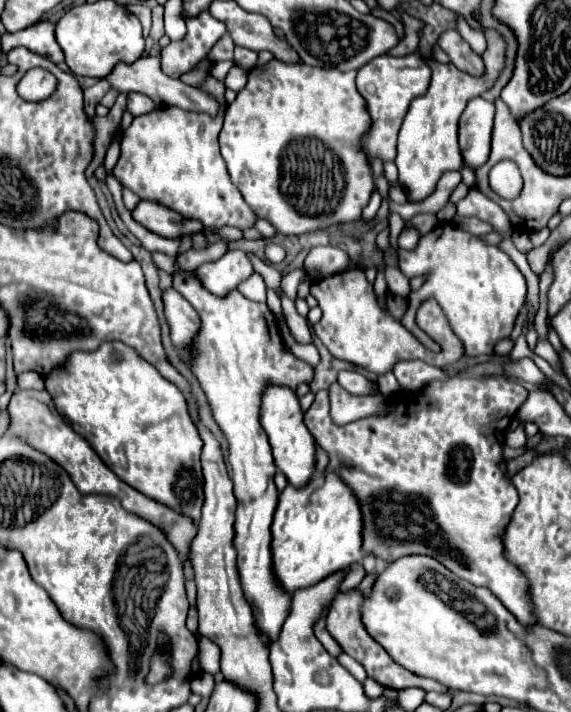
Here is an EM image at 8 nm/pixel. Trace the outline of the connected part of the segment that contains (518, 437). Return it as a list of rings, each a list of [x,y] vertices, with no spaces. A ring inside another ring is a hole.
[[[522,424],[514,430],[514,432],[508,432],[506,434],[506,444],[508,446],[512,446],[512,448],[522,448],[524,444],[526,444],[526,434],[524,434],[524,428],[522,428]]]

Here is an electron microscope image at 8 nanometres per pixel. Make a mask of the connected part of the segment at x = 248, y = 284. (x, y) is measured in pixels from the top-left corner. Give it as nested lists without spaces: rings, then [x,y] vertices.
[[[254,274],[254,276],[250,276],[250,280],[242,282],[238,290],[240,290],[248,300],[254,300],[254,302],[266,302],[266,285],[264,280],[262,280],[258,274]]]

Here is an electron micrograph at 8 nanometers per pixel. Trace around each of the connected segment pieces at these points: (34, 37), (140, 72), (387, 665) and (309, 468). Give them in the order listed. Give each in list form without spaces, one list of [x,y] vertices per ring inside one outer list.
[[[38,22],[26,30],[20,30],[16,34],[4,34],[2,36],[2,48],[4,50],[12,50],[24,46],[34,54],[40,54],[48,60],[52,60],[54,64],[62,64],[64,62],[64,52],[60,50],[56,38],[54,38],[54,24],[50,22]]]
[[[142,56],[134,64],[118,64],[106,80],[118,92],[126,92],[126,94],[128,92],[140,92],[140,94],[150,96],[160,106],[166,104],[166,106],[176,106],[176,108],[184,108],[184,110],[192,110],[192,112],[206,112],[210,116],[218,116],[220,108],[222,108],[220,102],[216,100],[216,96],[212,96],[210,92],[192,88],[192,86],[184,84],[182,80],[170,78],[168,74],[164,74],[160,68],[160,58],[154,58],[154,56]]]
[[[352,590],[348,594],[338,592],[330,604],[330,612],[328,612],[328,632],[330,636],[340,644],[340,648],[352,656],[356,662],[360,662],[364,666],[364,670],[368,672],[368,678],[380,682],[386,688],[394,688],[394,690],[406,690],[406,688],[422,688],[424,692],[448,692],[446,686],[438,684],[436,680],[430,678],[422,678],[422,676],[414,676],[412,672],[408,672],[406,668],[394,664],[394,660],[390,660],[388,652],[374,640],[370,638],[370,634],[366,632],[366,628],[362,628],[360,622],[360,608],[362,608],[362,600],[364,594],[360,594],[358,590]]]
[[[268,388],[264,400],[262,400],[262,426],[268,434],[272,456],[276,462],[276,468],[284,472],[288,482],[296,488],[302,488],[310,482],[314,470],[316,470],[316,444],[310,436],[308,428],[302,424],[302,410],[296,398],[296,392],[290,388]]]

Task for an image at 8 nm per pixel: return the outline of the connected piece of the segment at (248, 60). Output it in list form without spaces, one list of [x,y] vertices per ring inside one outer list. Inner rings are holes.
[[[236,46],[236,50],[234,50],[234,62],[236,62],[240,68],[250,70],[250,68],[256,64],[256,60],[258,60],[258,54],[256,54],[254,50]]]

